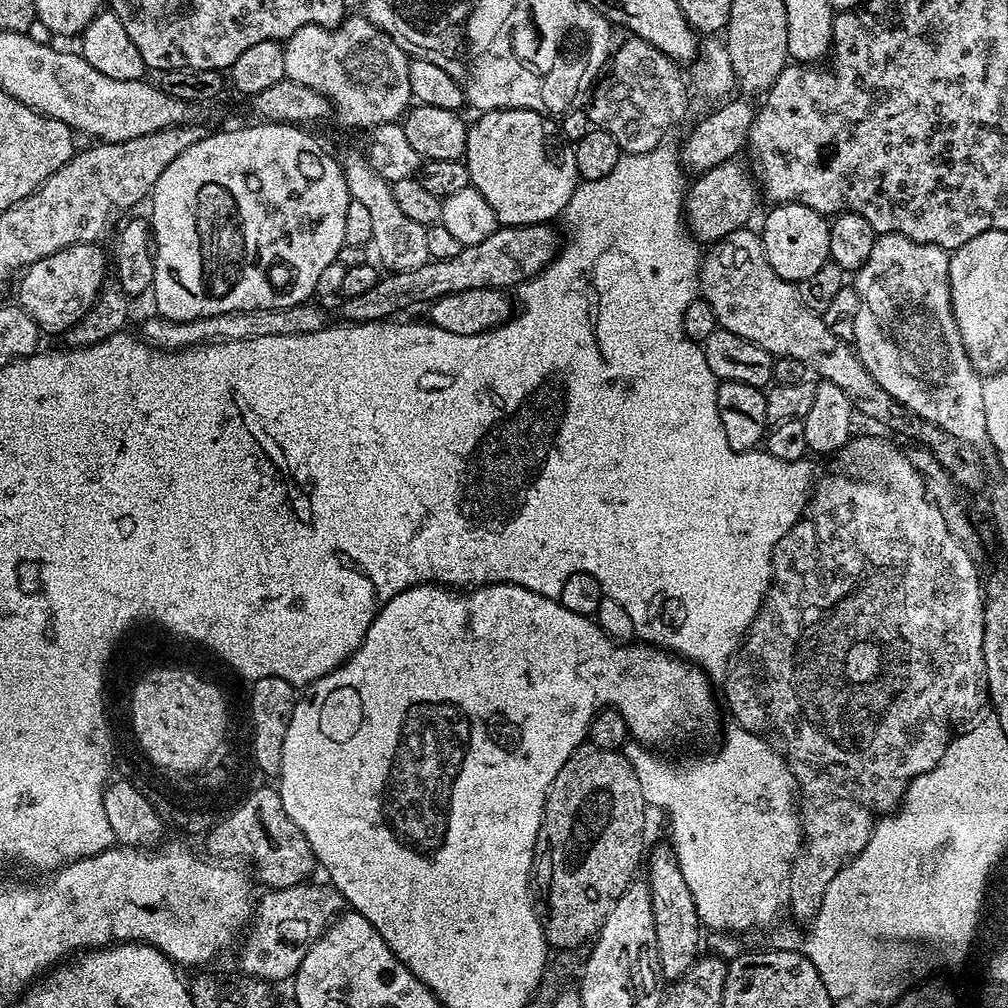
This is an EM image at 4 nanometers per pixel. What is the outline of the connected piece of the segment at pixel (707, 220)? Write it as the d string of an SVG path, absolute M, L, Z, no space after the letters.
M739 159L727 160L708 172L701 172L695 177L693 186L691 183L687 189L684 218L689 232L701 245L715 245L740 228L747 228L753 223L752 215L755 214L760 200L762 201L762 192L753 173L747 167L744 169L740 163Z

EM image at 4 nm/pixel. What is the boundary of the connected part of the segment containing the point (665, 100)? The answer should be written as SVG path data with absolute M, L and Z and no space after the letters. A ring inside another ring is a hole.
M634 35L627 39L621 48L619 45L613 51L610 67L593 87L590 93L592 105L587 105L586 111L597 129L614 138L621 153L642 154L661 147L667 141L664 139L668 131L683 122L688 112L688 84L677 61L650 46L650 42Z

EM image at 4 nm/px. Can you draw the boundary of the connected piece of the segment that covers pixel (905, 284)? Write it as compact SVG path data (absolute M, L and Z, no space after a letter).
M897 232L877 235L874 242L874 250L870 252L870 258L854 273L854 280L856 280L854 281L854 287L860 299L858 314L854 322L854 351L866 366L866 370L870 370L874 382L882 390L886 390L886 394L890 394L895 398L901 408L907 410L913 417L938 426L946 434L953 436L960 444L971 446L977 450L981 445L981 441L987 440L990 435L986 410L984 409L984 380L981 373L977 372L976 367L970 362L970 354L966 354L966 346L962 346L962 334L958 334L958 322L954 318L952 295L950 294L950 266L948 265L948 258L949 253L945 249L933 244L914 242L910 238L899 236Z

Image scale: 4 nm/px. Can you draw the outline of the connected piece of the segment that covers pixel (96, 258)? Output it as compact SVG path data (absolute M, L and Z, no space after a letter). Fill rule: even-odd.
M99 243L75 244L58 250L23 269L20 280L19 307L30 314L41 333L63 334L84 317L106 282L104 271L109 271L110 260ZM24 276L24 277L23 277Z

